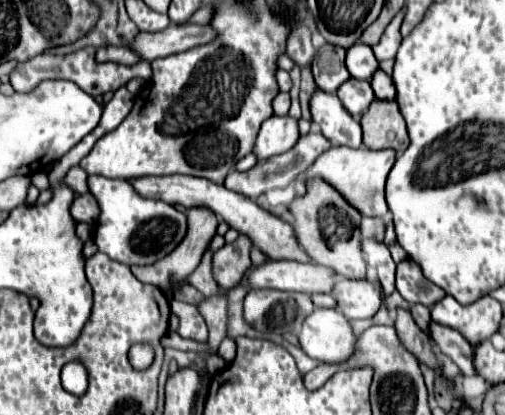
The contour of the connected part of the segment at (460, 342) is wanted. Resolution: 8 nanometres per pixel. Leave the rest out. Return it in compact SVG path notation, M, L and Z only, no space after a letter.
M431 323L431 339L435 341L437 349L443 355L451 357L457 363L463 375L467 377L477 375L475 365L473 365L473 345L459 331L445 327L445 325Z

